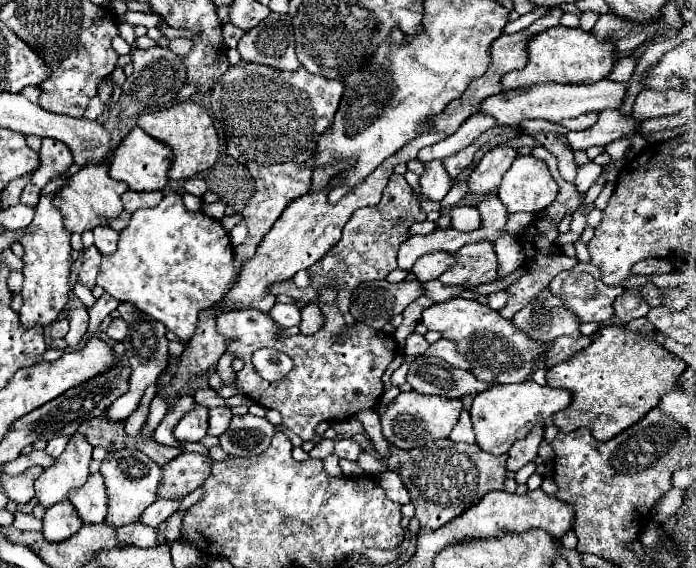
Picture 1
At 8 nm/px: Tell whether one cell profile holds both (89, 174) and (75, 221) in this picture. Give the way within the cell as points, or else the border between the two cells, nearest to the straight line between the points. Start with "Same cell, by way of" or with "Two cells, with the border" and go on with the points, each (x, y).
Same cell, by way of (77, 200), (70, 209)

